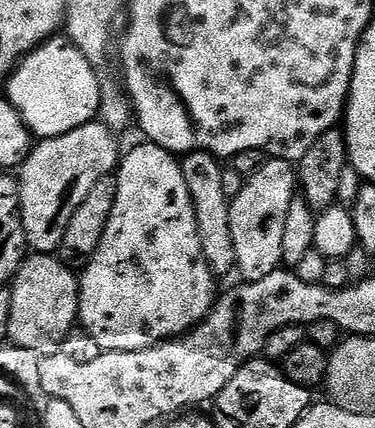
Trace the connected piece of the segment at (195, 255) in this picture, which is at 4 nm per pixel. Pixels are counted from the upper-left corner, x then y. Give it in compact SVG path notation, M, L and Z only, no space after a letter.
M153 143L143 144L134 146L129 153L127 150L120 158L119 166L114 174L118 183L118 195L114 199L114 211L110 211L110 223L106 223L106 235L102 235L102 243L98 243L98 251L94 251L92 258L83 266L84 274L81 272L78 277L80 283L79 324L98 342L101 351L110 353L149 349L152 345L159 345L161 341L181 336L199 325L218 300L217 278L214 276L212 268L206 263L206 255L202 251L202 239L198 235L194 203L190 199L190 191L186 187L186 179L182 175L180 161L173 154L164 150L162 146Z

